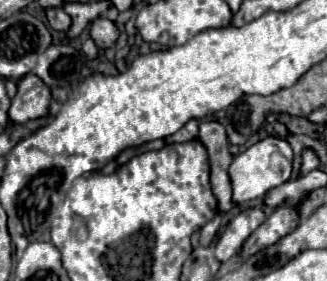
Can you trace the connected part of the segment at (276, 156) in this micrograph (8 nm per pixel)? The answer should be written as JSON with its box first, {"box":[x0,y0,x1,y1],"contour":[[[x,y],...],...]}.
{"box":[230,136,293,204],"contour":[[[268,136],[260,142],[256,142],[254,146],[250,146],[248,150],[240,152],[232,164],[230,164],[230,180],[232,180],[232,190],[234,190],[234,202],[242,204],[254,198],[262,198],[268,190],[284,184],[288,181],[292,174],[293,153],[290,144],[284,138],[278,136]]]}

